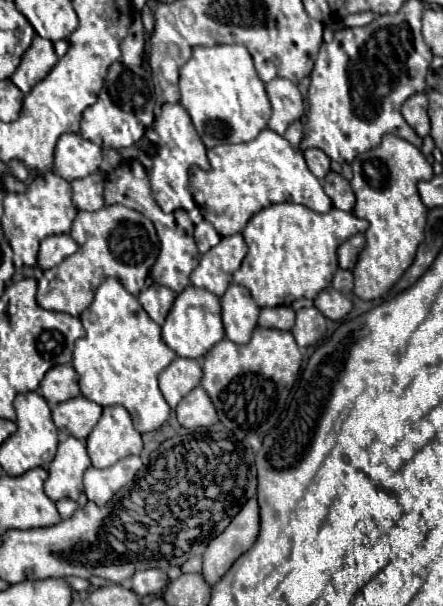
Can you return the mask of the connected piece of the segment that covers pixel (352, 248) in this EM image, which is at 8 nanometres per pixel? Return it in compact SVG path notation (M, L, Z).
M357 233L353 235L351 239L347 239L339 249L337 249L337 255L339 255L339 267L341 269L353 269L357 265L357 257L359 253L363 251L365 247L365 235L363 233Z

